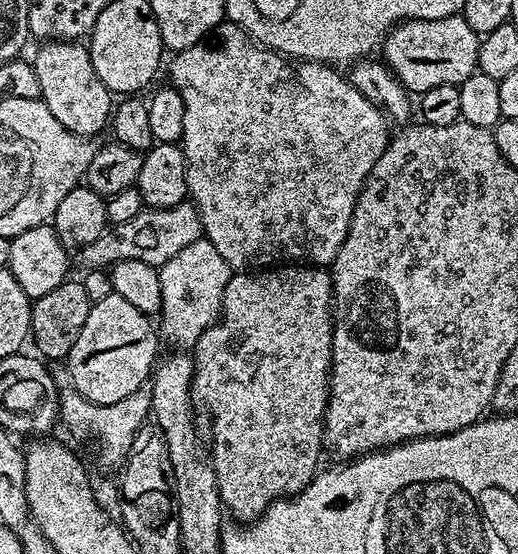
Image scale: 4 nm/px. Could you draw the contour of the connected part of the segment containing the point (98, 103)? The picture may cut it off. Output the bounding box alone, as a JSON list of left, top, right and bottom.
[31,40,114,136]

